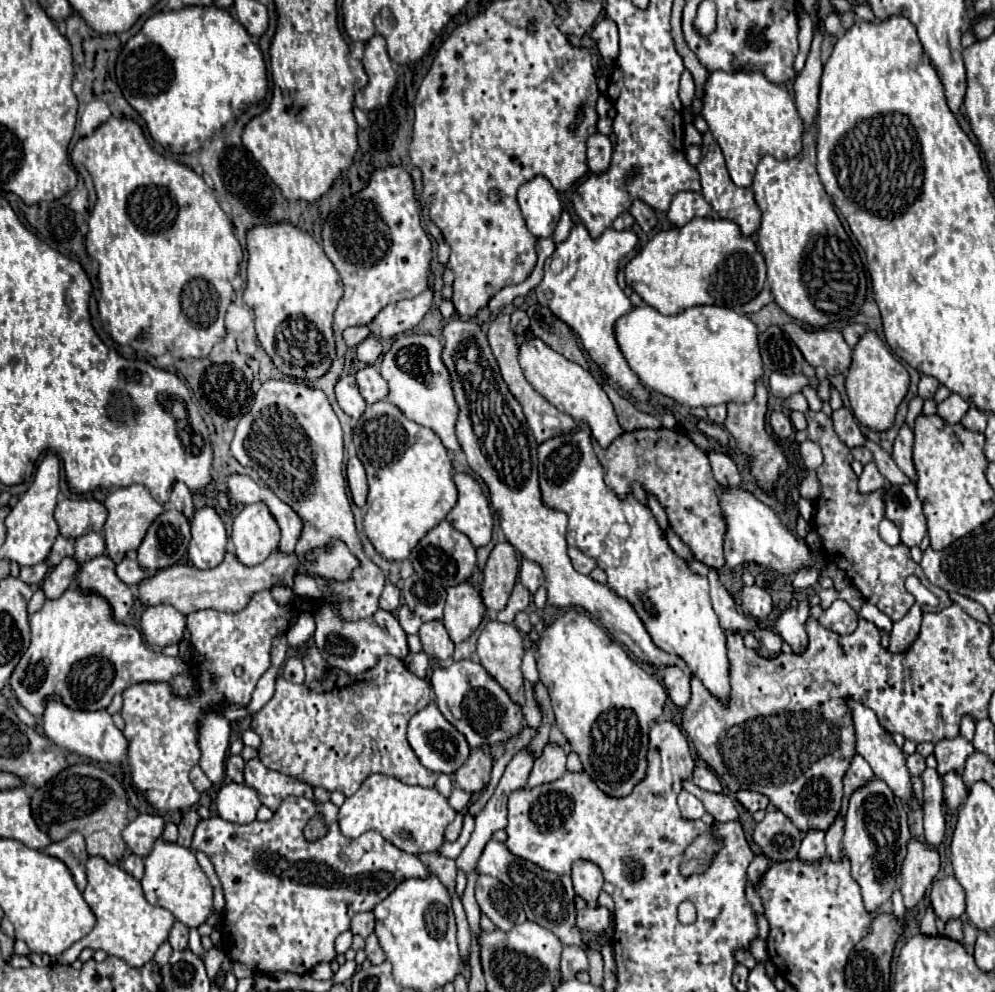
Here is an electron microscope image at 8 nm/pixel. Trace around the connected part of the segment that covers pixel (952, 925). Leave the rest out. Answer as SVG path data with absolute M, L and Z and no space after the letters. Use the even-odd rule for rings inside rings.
M950 920L950 922L946 924L944 934L946 934L948 938L960 942L960 940L962 940L962 920Z

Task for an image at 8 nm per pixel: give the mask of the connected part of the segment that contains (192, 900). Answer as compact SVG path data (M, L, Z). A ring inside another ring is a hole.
M156 840L150 856L146 858L146 874L142 878L142 888L150 904L158 904L170 910L176 916L176 920L180 920L186 928L198 928L206 922L206 918L212 912L210 880L202 872L194 852L184 846Z

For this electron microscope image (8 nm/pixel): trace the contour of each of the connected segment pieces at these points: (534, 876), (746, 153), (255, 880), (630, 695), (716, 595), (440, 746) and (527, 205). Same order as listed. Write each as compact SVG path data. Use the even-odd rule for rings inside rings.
M490 840L484 846L484 852L476 864L476 870L478 870L478 874L488 874L488 876L494 876L500 882L508 884L516 892L520 904L524 906L528 920L552 930L564 946L576 944L582 950L586 950L586 944L582 942L582 936L576 928L576 908L574 908L574 896L576 894L574 894L570 878L546 872L546 870L538 868L536 864L514 856L512 852L508 852L506 844L496 842L496 840Z
M712 72L706 82L706 94L704 94L704 106L702 106L702 118L708 122L710 132L714 134L716 142L720 144L728 172L736 186L746 188L752 186L756 164L762 156L770 154L776 160L790 160L800 154L802 150L802 134L804 134L804 122L800 120L800 114L796 110L796 104L788 90L784 86L778 86L774 82L768 82L764 74L760 72Z
M288 796L268 822L232 824L220 816L202 820L196 826L192 850L204 852L224 888L226 908L222 920L224 950L234 962L246 964L254 974L292 972L308 974L320 962L332 962L336 958L334 940L338 934L350 928L350 920L358 912L370 912L396 890L408 878L428 878L428 868L418 856L408 854L394 844L388 844L378 832L364 832L358 840L344 838L338 828L338 810L332 802L314 804L306 798ZM320 812L328 824L328 834L316 842L304 840L304 826Z
M568 610L542 632L538 644L538 672L550 694L556 724L568 738L572 752L578 754L584 772L596 780L596 786L606 796L620 798L632 794L632 788L646 776L650 724L662 714L664 702L668 698L662 682L658 682L656 676L632 660L628 652L608 636L604 626L576 610Z
M709 569L707 574L710 587L712 608L722 624L722 628L728 632L750 632L754 630L754 620L742 612L742 608L734 602L734 598L728 594L728 590L720 584L716 569Z
M430 700L430 704L426 708L422 708L420 712L416 712L412 716L412 720L408 722L408 742L412 746L412 750L416 752L418 760L432 772L444 772L444 774L454 774L466 760L470 754L470 746L466 742L466 738L442 716L442 712L438 710L436 702Z
M536 176L522 184L518 190L518 204L522 208L528 230L536 238L548 238L554 234L562 216L562 204L558 192L544 176Z

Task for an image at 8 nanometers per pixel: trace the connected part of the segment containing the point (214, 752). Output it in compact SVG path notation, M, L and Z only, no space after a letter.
M210 712L200 722L200 768L214 786L220 786L224 780L224 760L230 746L230 722Z

